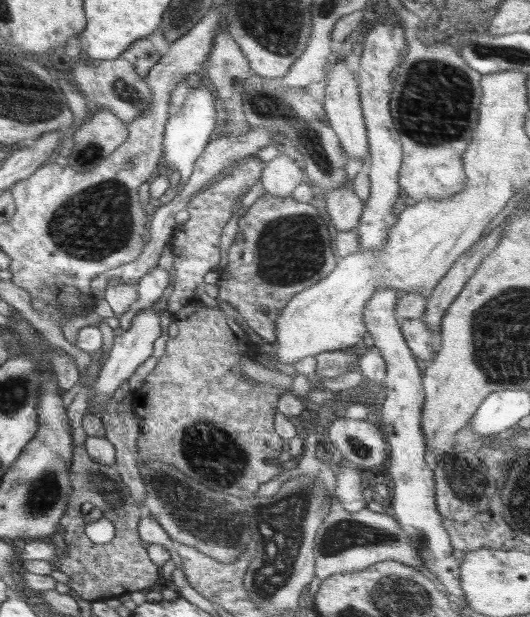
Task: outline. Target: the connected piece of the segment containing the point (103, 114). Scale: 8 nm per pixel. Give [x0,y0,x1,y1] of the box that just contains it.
[67,106,128,173]

